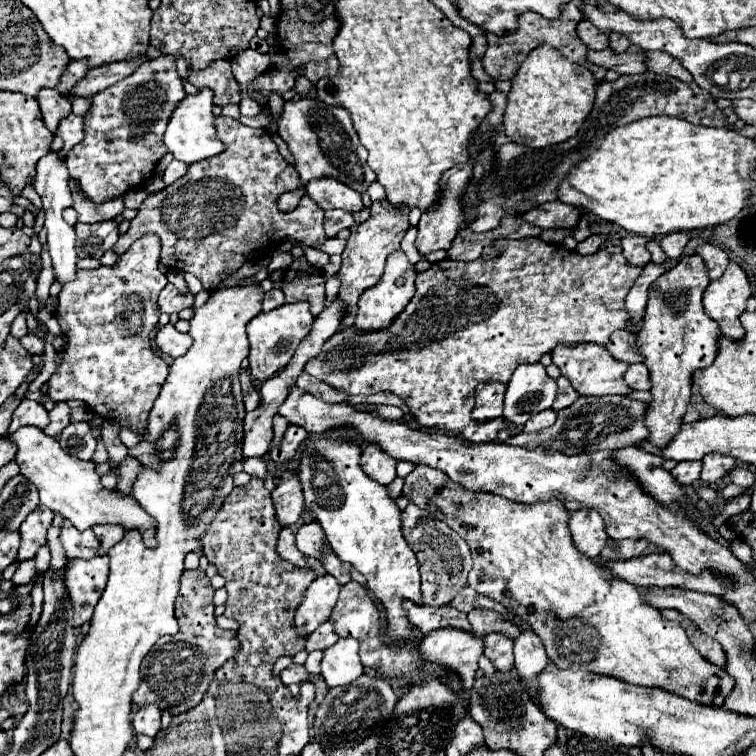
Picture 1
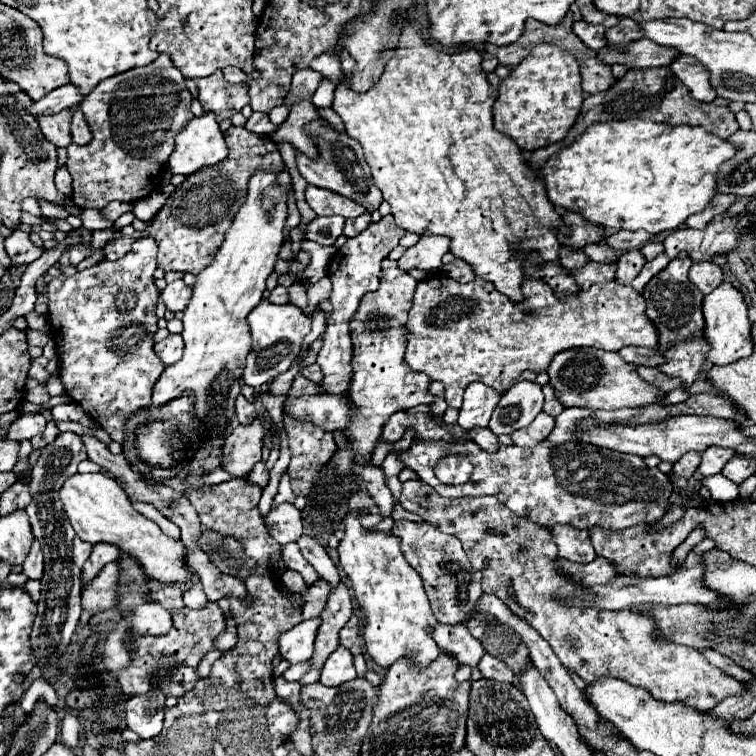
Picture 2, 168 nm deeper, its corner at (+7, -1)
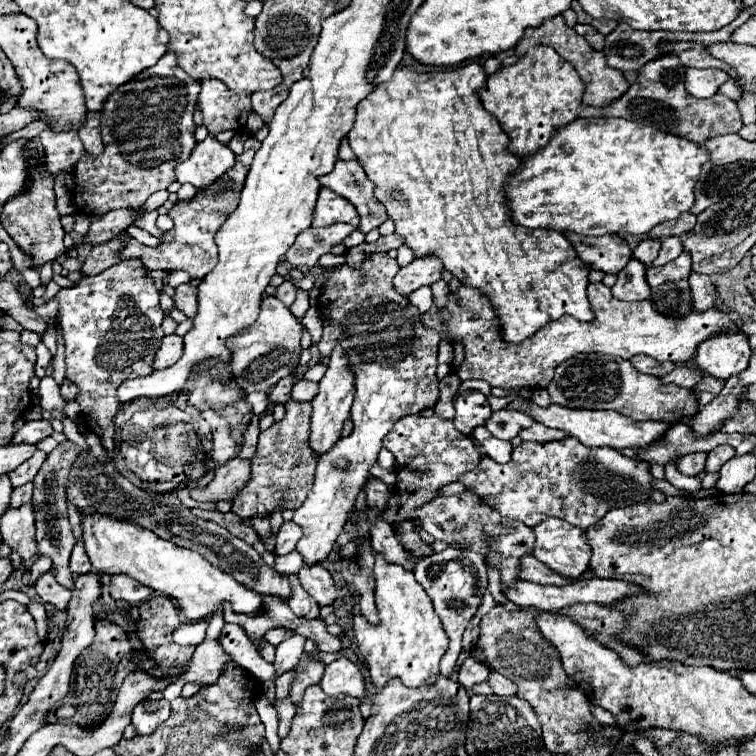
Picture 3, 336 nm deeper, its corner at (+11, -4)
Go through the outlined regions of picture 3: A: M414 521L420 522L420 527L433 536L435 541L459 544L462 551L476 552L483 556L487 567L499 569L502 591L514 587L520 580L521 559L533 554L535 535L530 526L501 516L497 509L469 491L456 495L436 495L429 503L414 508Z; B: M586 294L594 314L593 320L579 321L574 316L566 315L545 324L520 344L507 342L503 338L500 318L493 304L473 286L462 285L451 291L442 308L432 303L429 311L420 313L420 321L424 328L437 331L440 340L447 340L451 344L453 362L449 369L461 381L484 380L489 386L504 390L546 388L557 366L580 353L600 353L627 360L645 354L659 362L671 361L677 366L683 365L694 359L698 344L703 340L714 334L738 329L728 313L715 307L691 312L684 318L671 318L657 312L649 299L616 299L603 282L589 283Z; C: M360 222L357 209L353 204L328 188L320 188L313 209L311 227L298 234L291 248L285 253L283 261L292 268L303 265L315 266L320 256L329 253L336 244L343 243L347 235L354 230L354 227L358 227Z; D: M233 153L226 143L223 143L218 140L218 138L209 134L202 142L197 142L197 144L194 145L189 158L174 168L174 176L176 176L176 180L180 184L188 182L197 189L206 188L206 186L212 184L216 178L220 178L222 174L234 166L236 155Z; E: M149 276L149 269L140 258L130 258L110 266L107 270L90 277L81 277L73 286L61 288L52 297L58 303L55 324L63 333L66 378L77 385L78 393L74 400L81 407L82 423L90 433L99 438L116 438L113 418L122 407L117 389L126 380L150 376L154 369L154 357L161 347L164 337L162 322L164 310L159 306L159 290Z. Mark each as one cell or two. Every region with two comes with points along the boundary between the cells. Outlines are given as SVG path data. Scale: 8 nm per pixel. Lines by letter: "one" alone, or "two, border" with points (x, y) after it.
A: one
B: one
C: two, border (311, 225), (324, 226), (335, 222), (345, 222), (354, 226)
D: one
E: one

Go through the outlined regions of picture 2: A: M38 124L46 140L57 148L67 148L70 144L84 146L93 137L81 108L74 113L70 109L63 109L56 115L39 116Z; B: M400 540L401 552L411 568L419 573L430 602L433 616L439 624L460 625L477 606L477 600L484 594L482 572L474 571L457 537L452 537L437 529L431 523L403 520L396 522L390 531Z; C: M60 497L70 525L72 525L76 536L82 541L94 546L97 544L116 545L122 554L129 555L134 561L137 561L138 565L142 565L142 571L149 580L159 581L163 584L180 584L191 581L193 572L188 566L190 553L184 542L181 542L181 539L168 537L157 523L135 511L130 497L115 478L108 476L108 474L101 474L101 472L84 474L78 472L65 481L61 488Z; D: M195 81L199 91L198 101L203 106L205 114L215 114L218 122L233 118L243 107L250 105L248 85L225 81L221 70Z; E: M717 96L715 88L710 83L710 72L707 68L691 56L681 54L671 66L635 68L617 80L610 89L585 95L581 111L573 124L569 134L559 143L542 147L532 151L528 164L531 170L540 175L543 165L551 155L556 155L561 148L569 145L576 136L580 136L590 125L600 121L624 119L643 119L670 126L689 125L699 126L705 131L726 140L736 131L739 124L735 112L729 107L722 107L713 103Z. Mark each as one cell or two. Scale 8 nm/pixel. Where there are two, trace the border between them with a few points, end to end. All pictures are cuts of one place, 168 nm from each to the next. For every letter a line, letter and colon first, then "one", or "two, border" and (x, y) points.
A: two, border (74, 113), (69, 125), (73, 143)
B: one
C: one
D: one
E: two, border (670, 66), (670, 70), (696, 100), (712, 102)

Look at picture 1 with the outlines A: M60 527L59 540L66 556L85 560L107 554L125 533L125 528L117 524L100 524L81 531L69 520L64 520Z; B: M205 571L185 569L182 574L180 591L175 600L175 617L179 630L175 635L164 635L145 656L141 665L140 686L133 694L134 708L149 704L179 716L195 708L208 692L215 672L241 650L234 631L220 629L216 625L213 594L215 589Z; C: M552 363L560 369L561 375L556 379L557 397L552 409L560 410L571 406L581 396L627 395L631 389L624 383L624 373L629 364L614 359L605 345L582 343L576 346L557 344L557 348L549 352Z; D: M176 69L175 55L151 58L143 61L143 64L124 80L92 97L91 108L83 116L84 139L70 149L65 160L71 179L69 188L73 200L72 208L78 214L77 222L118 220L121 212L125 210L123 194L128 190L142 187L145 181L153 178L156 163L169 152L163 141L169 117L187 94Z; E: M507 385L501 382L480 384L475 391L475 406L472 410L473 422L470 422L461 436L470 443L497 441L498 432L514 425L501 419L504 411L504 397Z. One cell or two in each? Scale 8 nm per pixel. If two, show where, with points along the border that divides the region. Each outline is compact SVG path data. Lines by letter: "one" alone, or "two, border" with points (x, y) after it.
A: two, border (92, 529), (99, 541), (99, 554)
B: one
C: two, border (560, 375), (563, 375), (579, 394)
D: two, border (71, 179), (76, 181), (80, 190), (92, 201), (98, 202), (121, 197)
E: two, border (500, 418), (486, 419), (483, 422), (473, 420)

